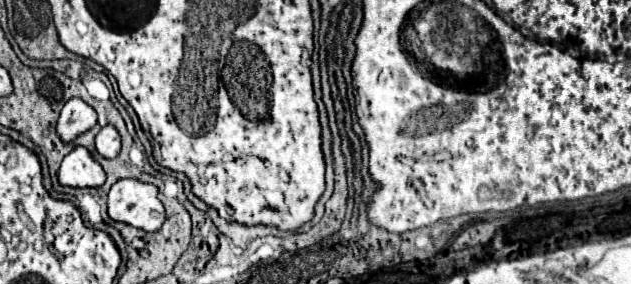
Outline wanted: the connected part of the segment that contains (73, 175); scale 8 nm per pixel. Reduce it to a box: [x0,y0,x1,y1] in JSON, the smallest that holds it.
[59,147,105,187]

